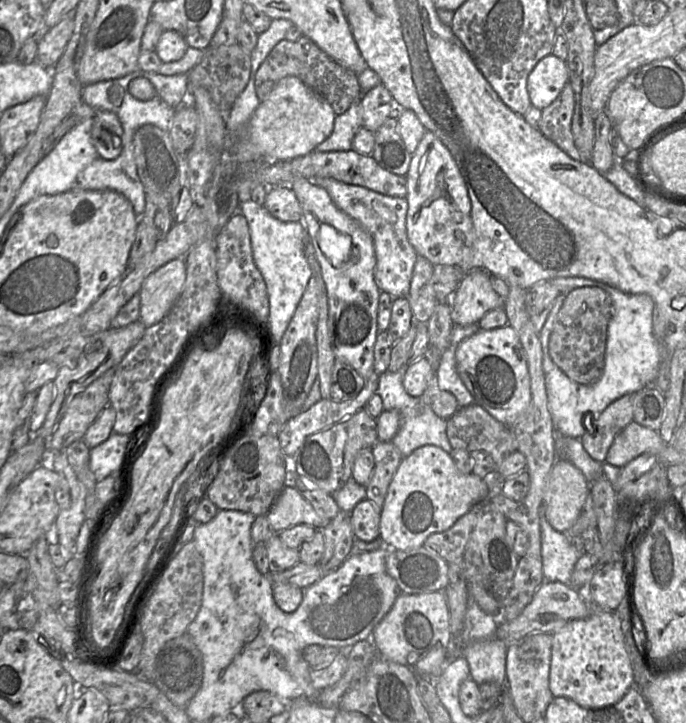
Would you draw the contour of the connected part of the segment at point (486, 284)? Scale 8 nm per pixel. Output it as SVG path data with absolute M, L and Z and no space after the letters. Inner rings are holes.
M481 269L465 273L449 299L454 325L478 324L490 310L504 308L504 300L492 287L491 275Z

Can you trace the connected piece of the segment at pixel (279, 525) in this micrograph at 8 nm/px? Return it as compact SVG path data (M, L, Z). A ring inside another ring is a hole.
M285 486L267 513L272 531L279 533L298 524L315 529L327 526L329 520L319 516L313 506L294 486Z

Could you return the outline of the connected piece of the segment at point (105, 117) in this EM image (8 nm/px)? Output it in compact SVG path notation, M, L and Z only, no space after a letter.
M96 111L91 130L92 142L100 158L116 159L123 149L124 130L114 112Z

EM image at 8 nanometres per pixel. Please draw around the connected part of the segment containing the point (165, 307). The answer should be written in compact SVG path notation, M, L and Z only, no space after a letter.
M183 258L174 259L150 274L142 284L139 320L147 327L160 322L180 296L186 280Z

